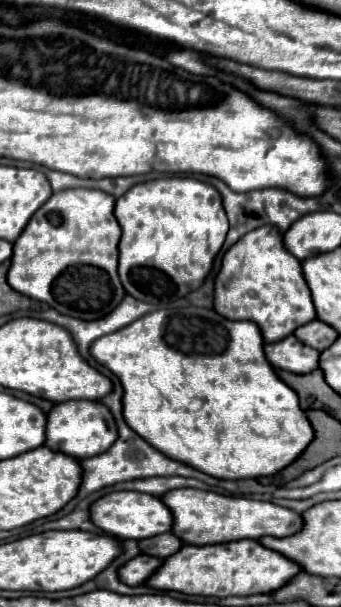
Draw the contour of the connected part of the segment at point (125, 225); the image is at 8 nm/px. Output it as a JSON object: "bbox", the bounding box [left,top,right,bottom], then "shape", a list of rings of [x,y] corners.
{"bbox":[114,176,228,304],"shape":[[[172,176],[140,182],[116,200],[114,212],[122,226],[122,238],[118,245],[118,275],[122,286],[130,296],[150,304],[184,298],[186,294],[198,290],[228,234],[228,216],[222,206],[222,196],[214,186],[196,178]]]}

